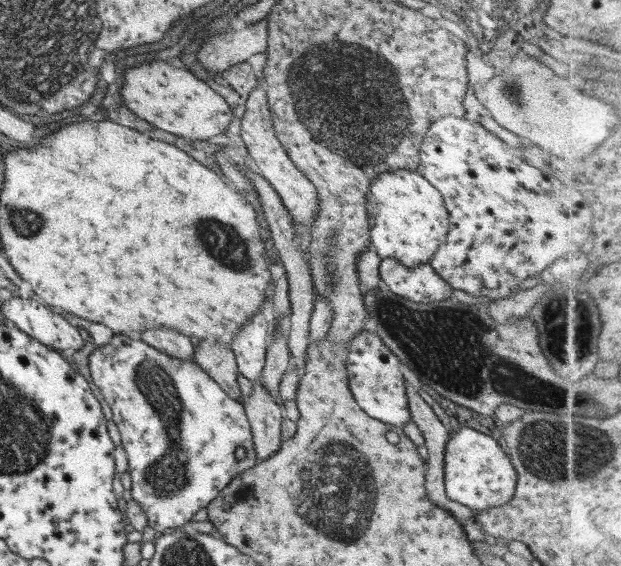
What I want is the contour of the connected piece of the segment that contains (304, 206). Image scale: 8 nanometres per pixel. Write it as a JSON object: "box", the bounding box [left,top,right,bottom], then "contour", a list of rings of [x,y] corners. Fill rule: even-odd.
{"box":[240,72,318,236],"contour":[[[261,72],[261,77],[256,78],[256,81],[256,87],[248,94],[245,102],[244,116],[240,121],[240,139],[256,168],[260,170],[260,174],[270,183],[275,194],[278,194],[282,206],[290,213],[293,223],[299,228],[300,233],[307,236],[308,228],[318,211],[318,195],[312,183],[293,165],[281,143],[276,139],[272,116],[267,105],[264,72]]]}

